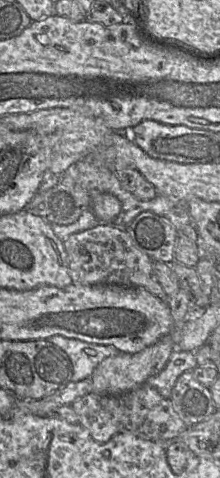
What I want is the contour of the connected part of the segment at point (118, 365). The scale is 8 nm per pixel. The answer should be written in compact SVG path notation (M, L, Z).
M169 334L138 353L121 353L118 356L104 359L95 368L91 376L93 381L93 392L98 394L118 395L146 383L148 378L159 374L164 369L171 354L175 350L176 345L173 336Z

